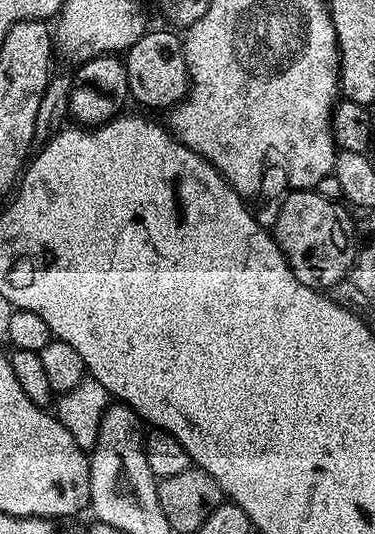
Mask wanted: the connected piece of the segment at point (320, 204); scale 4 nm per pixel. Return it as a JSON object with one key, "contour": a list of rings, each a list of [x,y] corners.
{"contour":[[[299,188],[287,193],[274,220],[273,238],[280,246],[292,274],[296,274],[304,286],[327,290],[347,279],[354,264],[356,245],[351,209],[345,203],[324,198],[324,194],[316,190]]]}

